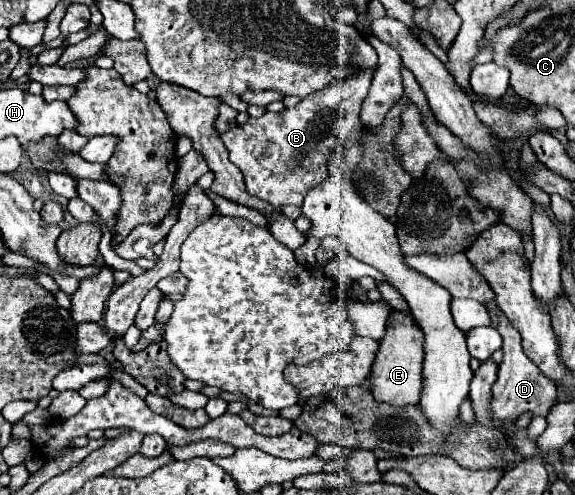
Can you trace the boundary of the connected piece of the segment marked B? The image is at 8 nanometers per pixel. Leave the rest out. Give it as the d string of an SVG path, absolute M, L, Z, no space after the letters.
M372 72L334 80L322 90L302 98L294 108L264 112L260 118L248 118L248 122L226 130L222 140L230 152L230 162L244 174L246 190L276 208L286 204L302 206L308 190L326 180L330 158L340 150L340 136L356 134L362 128L358 114L370 80Z

